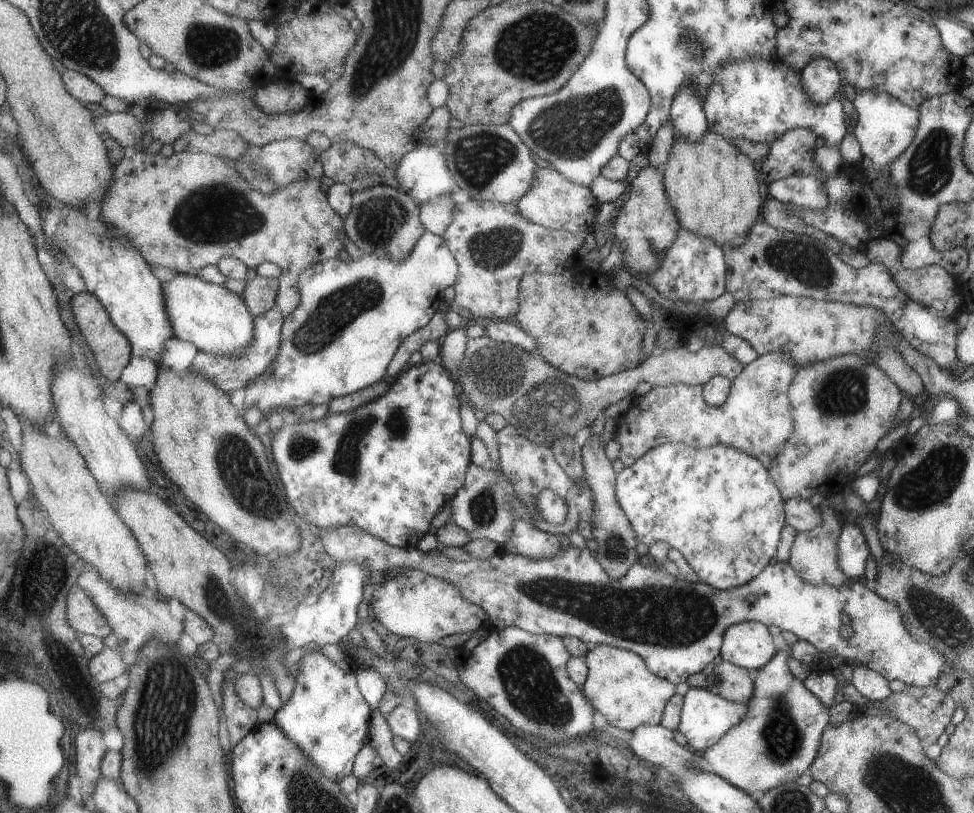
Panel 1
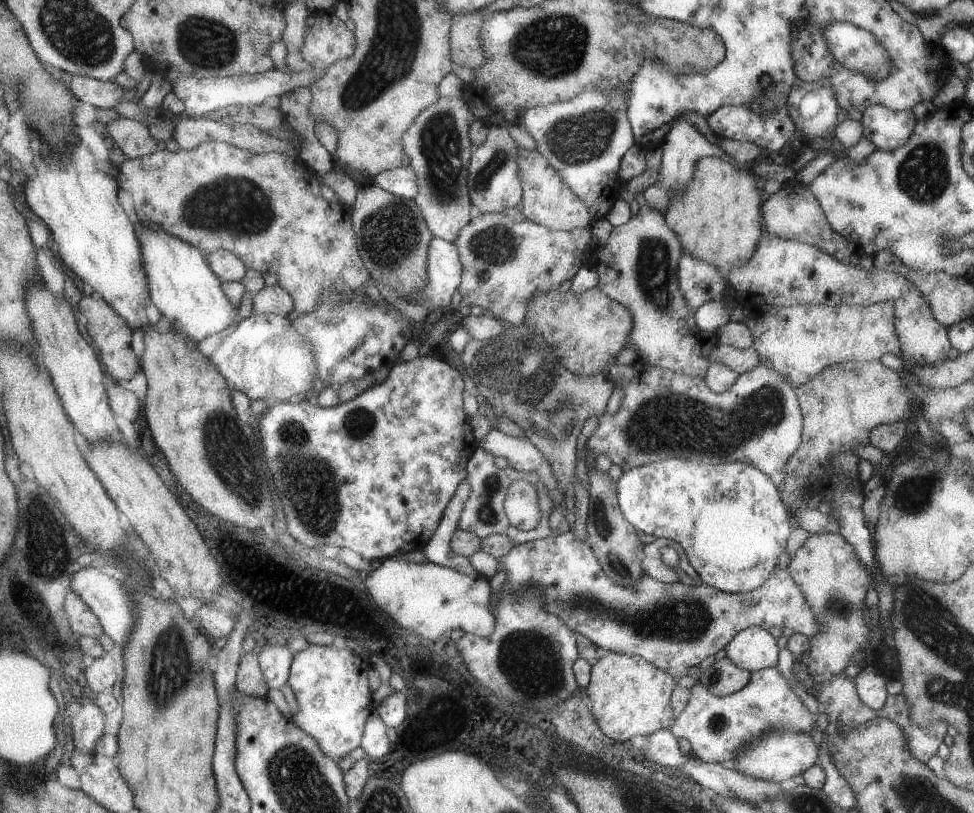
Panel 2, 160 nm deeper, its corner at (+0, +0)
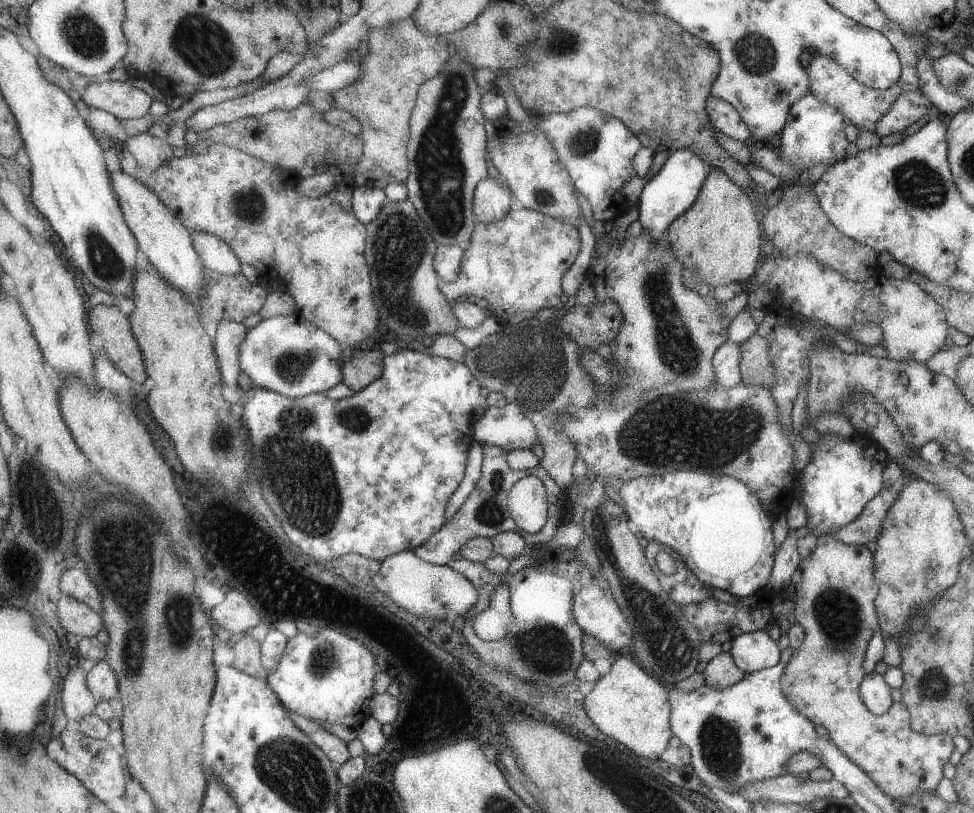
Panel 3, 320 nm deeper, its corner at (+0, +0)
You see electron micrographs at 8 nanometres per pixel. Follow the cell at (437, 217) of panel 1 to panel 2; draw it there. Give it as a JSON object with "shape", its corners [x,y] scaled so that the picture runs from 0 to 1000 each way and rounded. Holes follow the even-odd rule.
{"shape":[[[475,119],[452,121],[428,143],[427,150],[415,166],[416,186],[422,194],[424,209],[430,219],[430,239],[425,246],[446,292],[467,298],[471,285],[484,273],[482,241],[482,199],[486,189],[486,172],[482,167],[488,140]]]}

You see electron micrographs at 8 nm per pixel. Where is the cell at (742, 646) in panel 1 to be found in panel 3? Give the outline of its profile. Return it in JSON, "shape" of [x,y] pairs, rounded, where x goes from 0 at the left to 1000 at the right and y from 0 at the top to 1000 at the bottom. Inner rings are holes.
{"shape":[[[785,774],[758,780],[749,788],[749,804],[765,828],[792,822],[801,812],[800,797]]]}

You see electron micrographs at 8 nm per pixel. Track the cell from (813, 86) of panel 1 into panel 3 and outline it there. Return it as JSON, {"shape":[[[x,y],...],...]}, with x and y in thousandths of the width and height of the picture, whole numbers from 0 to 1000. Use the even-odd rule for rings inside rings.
{"shape":[[[829,114],[817,123],[810,135],[807,154],[800,170],[798,194],[804,202],[818,208],[833,207],[842,199],[855,203],[867,197],[868,181],[872,177],[866,164],[869,153],[867,141],[860,135]]]}

